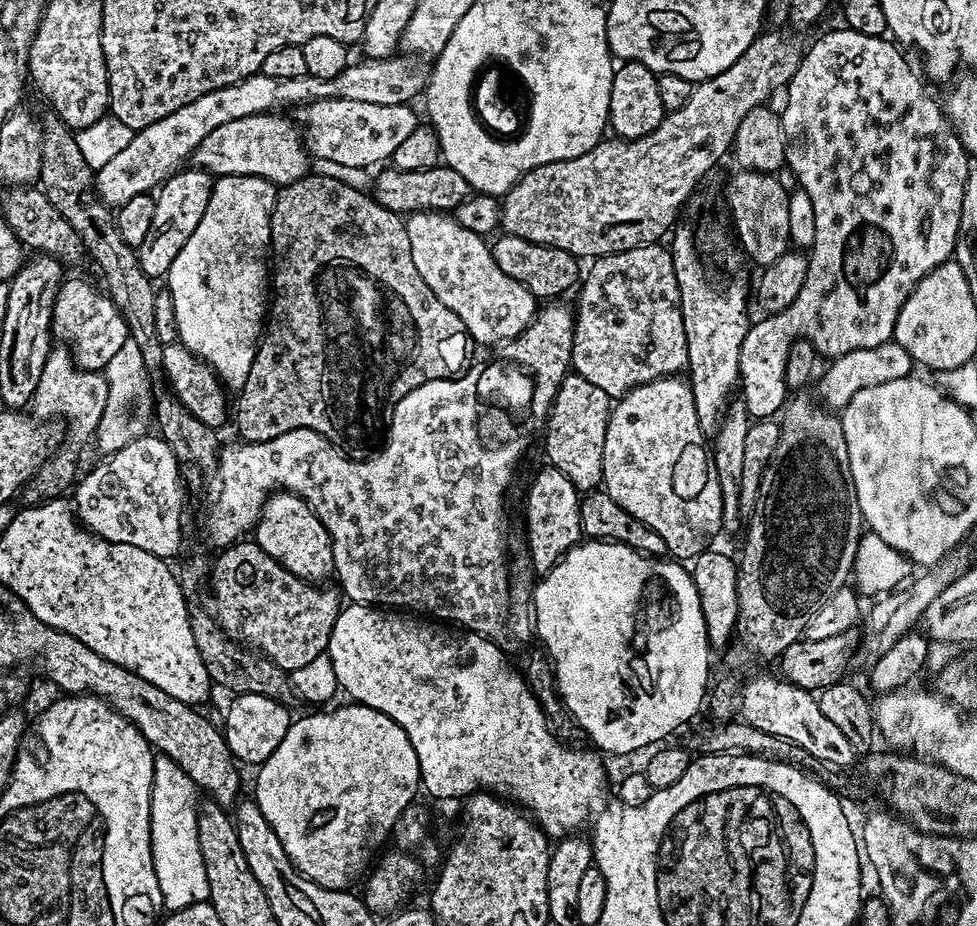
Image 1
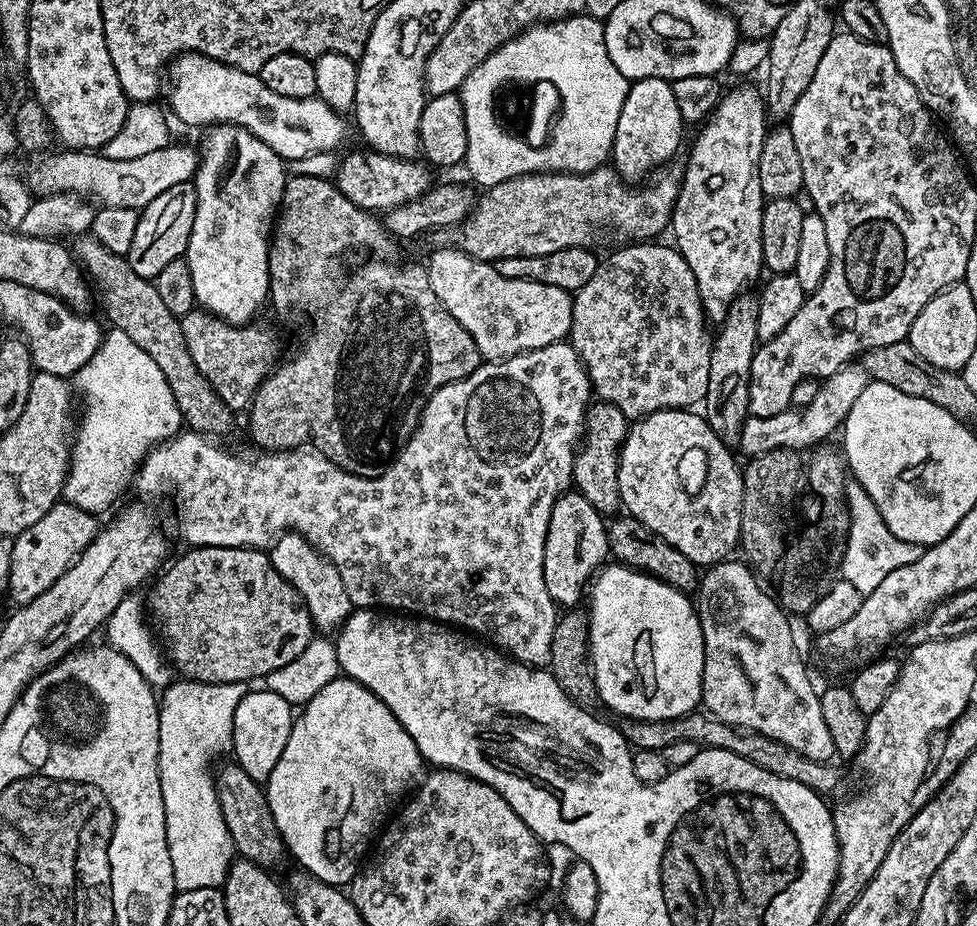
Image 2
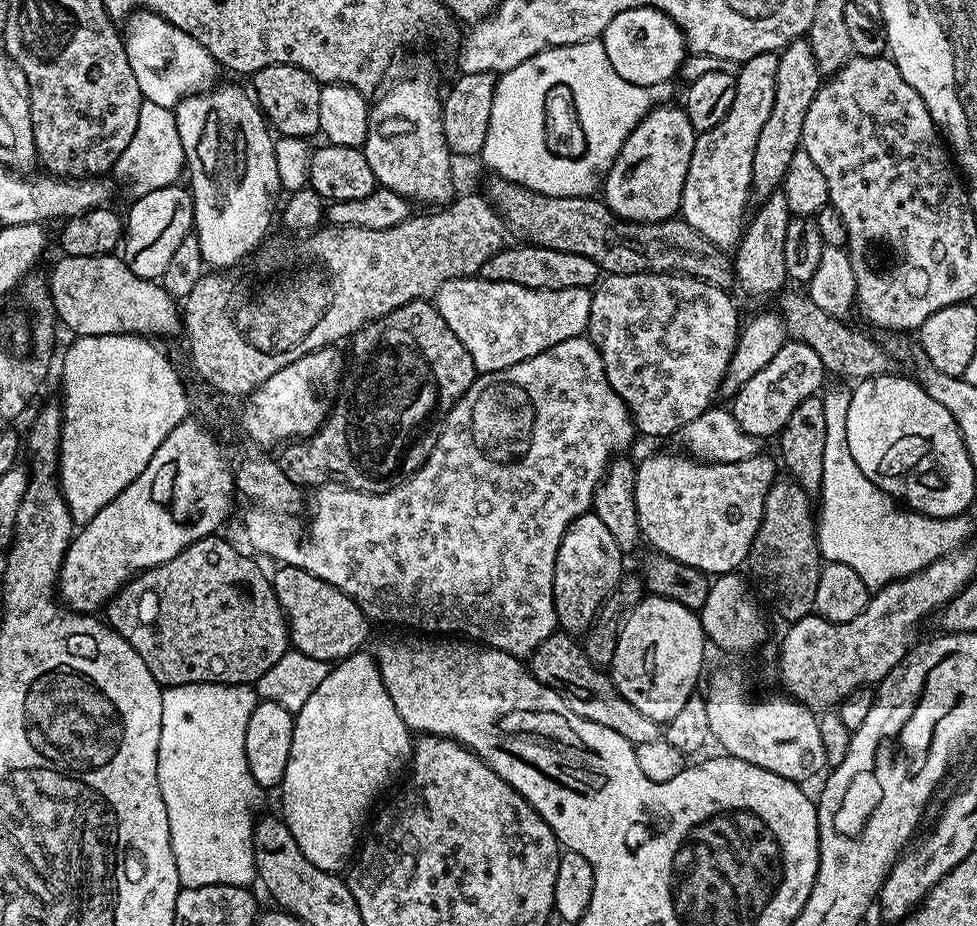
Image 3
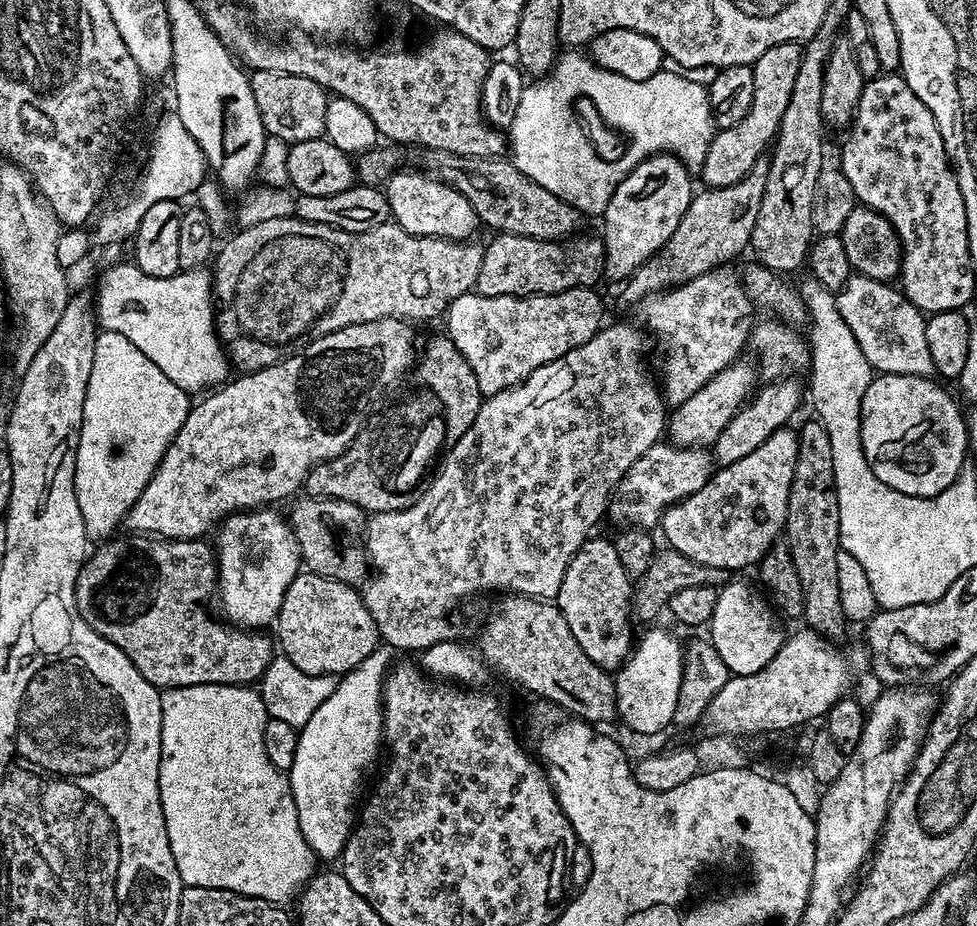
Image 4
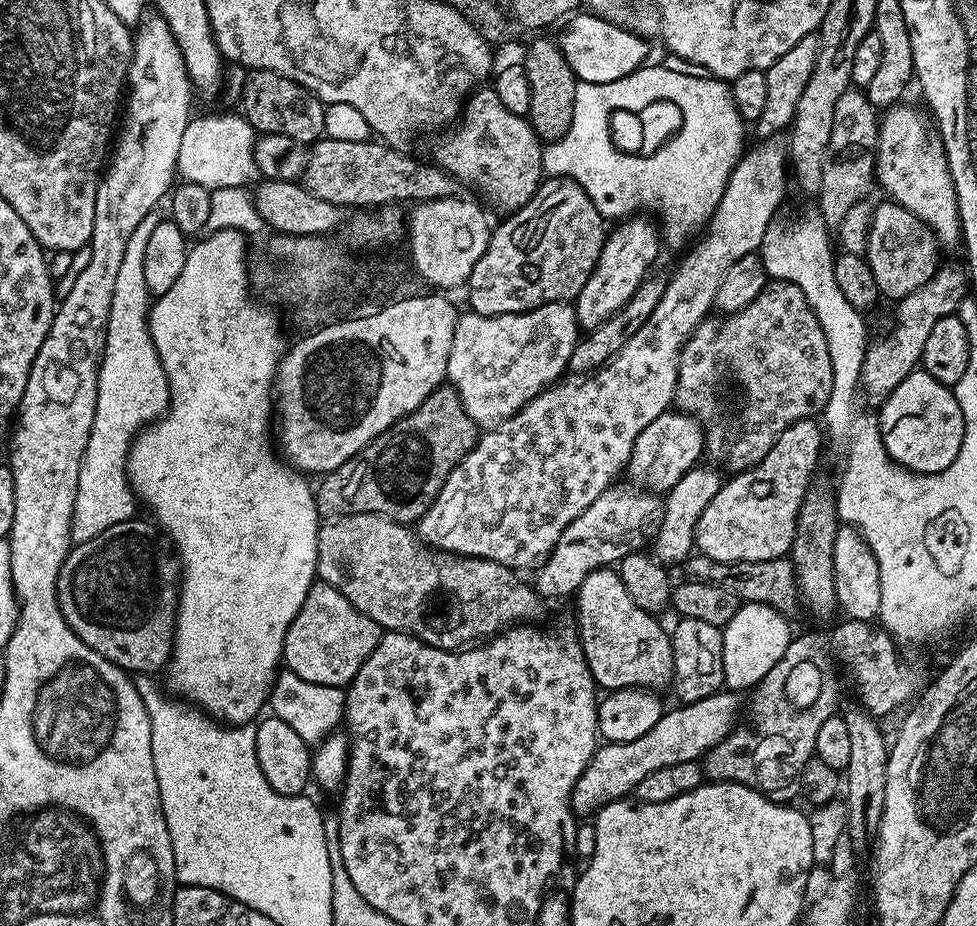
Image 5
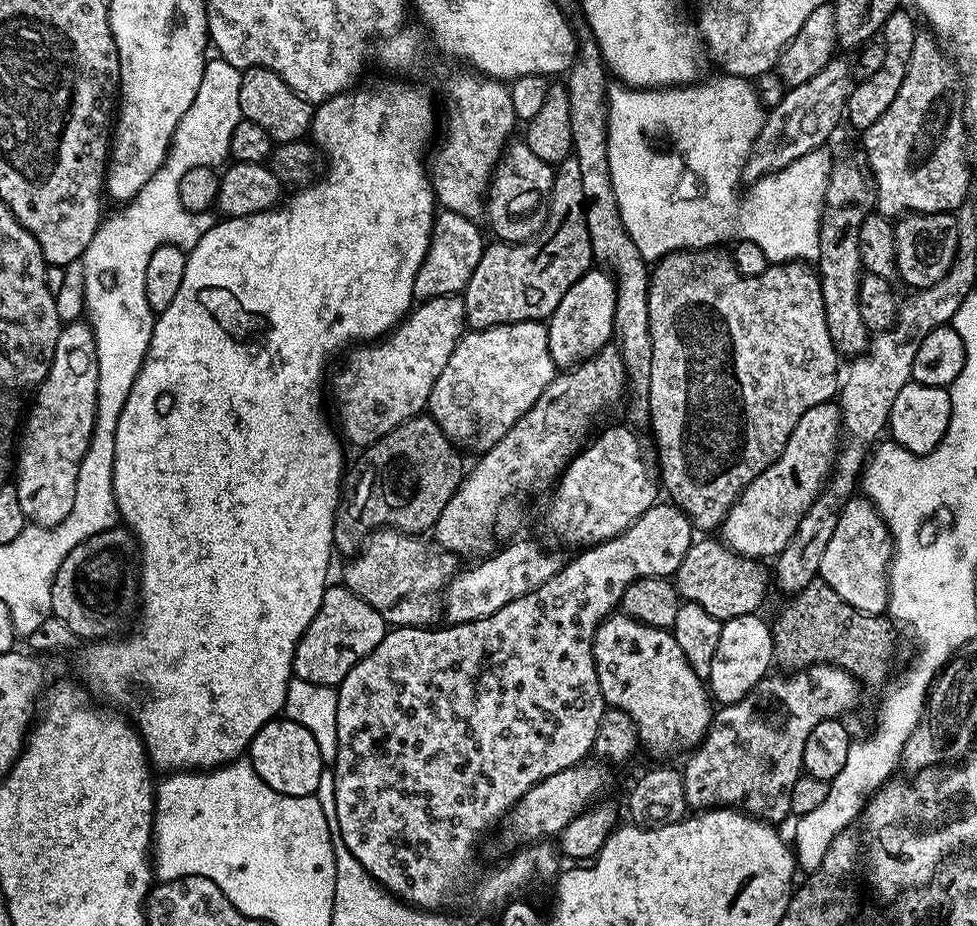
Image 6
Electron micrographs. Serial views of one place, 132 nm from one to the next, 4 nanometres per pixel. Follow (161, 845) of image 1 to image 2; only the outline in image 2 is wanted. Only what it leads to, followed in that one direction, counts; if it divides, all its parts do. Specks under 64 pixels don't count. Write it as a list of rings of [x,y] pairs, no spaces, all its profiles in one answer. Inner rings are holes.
[[[176,678],[163,689],[158,700],[160,705],[160,785],[162,786],[162,802],[165,806],[170,805],[170,826],[166,830],[166,838],[170,846],[170,866],[174,866],[176,887],[181,892],[220,888],[234,859],[230,830],[226,830],[226,822],[218,806],[212,759],[222,755],[223,752],[227,753],[232,747],[234,710],[238,710],[238,702],[244,697],[245,691],[245,685],[238,682],[207,684],[197,680]]]

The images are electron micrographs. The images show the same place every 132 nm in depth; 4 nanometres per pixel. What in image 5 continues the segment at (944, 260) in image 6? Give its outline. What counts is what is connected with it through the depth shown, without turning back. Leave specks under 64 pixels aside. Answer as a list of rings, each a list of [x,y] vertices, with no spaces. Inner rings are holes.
[[[882,200],[873,207],[864,257],[883,299],[898,302],[924,286],[940,267],[938,254],[940,247],[933,230],[901,204]]]

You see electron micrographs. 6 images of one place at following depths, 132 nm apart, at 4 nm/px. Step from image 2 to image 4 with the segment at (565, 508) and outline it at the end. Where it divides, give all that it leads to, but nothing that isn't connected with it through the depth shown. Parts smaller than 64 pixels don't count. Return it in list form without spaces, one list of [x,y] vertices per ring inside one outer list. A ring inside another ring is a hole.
[[[611,539],[585,540],[566,566],[566,574],[562,578],[558,594],[554,597],[554,603],[562,618],[566,618],[578,646],[586,650],[586,658],[590,658],[590,662],[600,668],[619,669],[634,647],[633,591],[633,581],[626,574],[622,558],[618,558],[618,550]]]

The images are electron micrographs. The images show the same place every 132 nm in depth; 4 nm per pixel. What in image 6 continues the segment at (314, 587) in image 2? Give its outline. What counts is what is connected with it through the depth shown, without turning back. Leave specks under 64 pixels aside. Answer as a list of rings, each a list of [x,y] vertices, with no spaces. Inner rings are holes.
[[[343,586],[325,588],[322,606],[318,606],[318,614],[314,614],[310,626],[306,626],[292,659],[295,679],[339,686],[346,674],[382,642],[385,631],[382,614],[378,614],[374,606],[362,602],[362,598]]]

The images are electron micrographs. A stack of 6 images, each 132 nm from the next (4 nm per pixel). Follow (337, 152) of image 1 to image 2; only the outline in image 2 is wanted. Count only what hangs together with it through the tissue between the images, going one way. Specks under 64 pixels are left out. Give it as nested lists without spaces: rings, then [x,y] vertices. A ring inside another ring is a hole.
[[[181,52],[171,61],[170,72],[171,68],[172,112],[182,123],[189,124],[192,128],[203,129],[214,124],[237,124],[250,130],[254,138],[266,142],[266,146],[270,146],[270,150],[274,150],[274,154],[278,154],[285,162],[306,158],[307,155],[319,152],[335,153],[344,140],[345,117],[334,111],[325,100],[316,96],[301,100],[282,98],[282,94],[274,94],[274,90],[270,90],[270,86],[266,86],[266,82],[262,82],[257,73],[243,72],[229,64],[212,60],[202,52]]]

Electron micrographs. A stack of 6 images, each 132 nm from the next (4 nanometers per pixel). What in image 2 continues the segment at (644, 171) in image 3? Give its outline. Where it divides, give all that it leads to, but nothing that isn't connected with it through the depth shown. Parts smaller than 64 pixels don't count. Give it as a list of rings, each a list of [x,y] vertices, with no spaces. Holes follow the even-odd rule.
[[[642,78],[633,80],[628,85],[626,102],[622,102],[622,110],[618,114],[618,126],[614,130],[614,142],[610,157],[611,167],[621,176],[631,178],[639,172],[655,169],[665,162],[680,148],[684,140],[685,120],[674,100],[671,83],[662,78]]]

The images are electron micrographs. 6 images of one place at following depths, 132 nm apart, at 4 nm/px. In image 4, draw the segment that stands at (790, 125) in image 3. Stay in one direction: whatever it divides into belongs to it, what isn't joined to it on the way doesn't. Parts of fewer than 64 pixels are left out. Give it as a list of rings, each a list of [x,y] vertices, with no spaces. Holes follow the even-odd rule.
[[[762,158],[738,182],[721,188],[708,188],[693,195],[678,230],[670,234],[665,244],[642,266],[638,266],[627,280],[623,281],[620,300],[624,304],[639,306],[647,296],[655,292],[666,292],[679,284],[690,282],[702,274],[727,265],[743,248],[752,243],[754,226],[761,209],[762,194],[766,190],[768,160]]]

